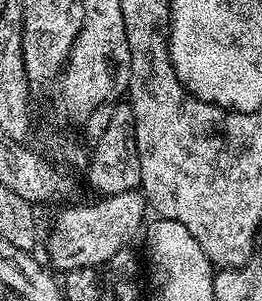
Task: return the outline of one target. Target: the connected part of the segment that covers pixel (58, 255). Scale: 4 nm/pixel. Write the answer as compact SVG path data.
M139 189L110 194L98 201L101 202L92 202L89 206L68 206L53 220L47 258L53 271L103 267L118 251L131 247L132 237L141 233L146 222L144 213L149 213L150 207Z

